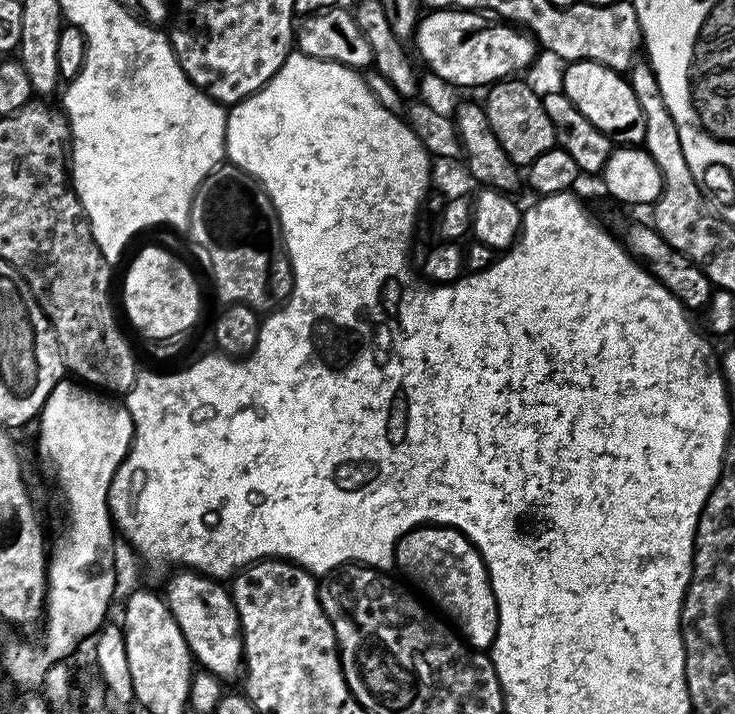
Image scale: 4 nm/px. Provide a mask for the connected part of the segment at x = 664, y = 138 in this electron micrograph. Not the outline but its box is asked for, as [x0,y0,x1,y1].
[639,83,702,239]

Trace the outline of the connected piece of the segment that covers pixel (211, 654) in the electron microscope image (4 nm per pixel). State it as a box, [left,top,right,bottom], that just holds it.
[166,571,242,678]

